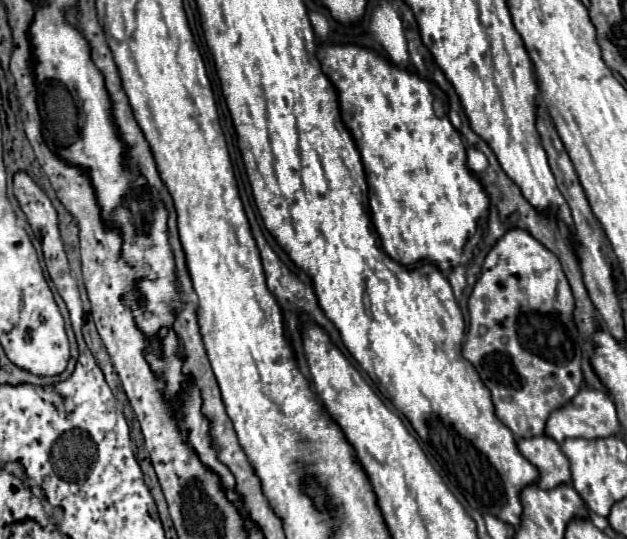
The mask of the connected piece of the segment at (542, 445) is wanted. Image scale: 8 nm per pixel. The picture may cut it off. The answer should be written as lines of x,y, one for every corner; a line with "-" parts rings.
546,435
532,437
532,439
520,439
518,449
532,465
538,467
540,477
536,485
540,489
554,489
556,485
570,483
568,459
554,439

